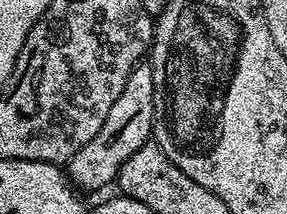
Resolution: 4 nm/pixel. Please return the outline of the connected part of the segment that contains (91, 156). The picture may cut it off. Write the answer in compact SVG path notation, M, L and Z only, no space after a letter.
M141 61L130 73L130 77L126 77L126 85L122 85L122 93L118 93L118 101L114 101L114 105L110 105L110 113L106 113L106 121L102 121L102 129L98 129L98 133L94 133L94 137L90 137L90 141L86 141L86 145L82 145L82 149L78 149L78 153L74 153L74 157L68 159L66 174L72 186L84 192L96 191L99 187L106 186L107 183L115 184L122 165L129 161L138 149L142 149L142 145L146 145L153 138L153 121L154 73L151 62Z

